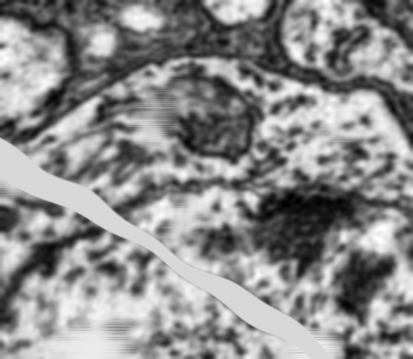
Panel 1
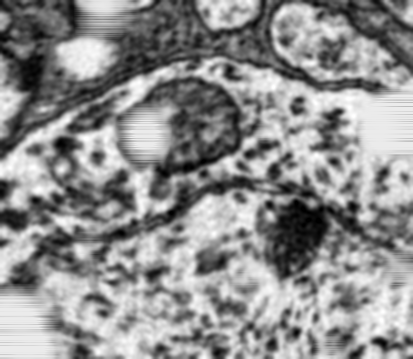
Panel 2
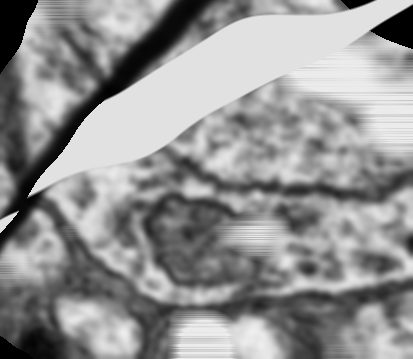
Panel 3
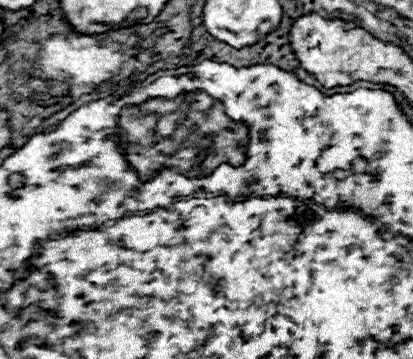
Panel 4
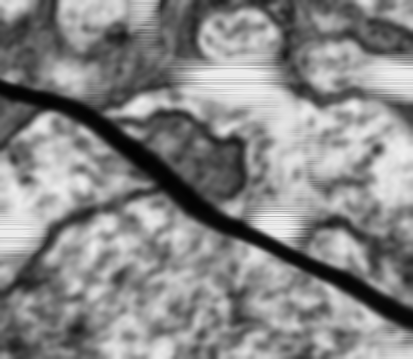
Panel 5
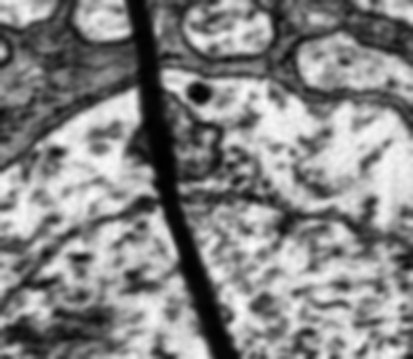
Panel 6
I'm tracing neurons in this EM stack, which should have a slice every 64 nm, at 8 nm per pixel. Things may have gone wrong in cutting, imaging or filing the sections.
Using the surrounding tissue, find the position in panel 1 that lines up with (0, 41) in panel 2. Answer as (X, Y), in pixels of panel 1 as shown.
(15, 17)

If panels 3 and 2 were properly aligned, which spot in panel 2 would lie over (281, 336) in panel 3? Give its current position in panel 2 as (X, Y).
(56, 75)

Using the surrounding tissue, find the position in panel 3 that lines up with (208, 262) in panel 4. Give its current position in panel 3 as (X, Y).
(241, 115)

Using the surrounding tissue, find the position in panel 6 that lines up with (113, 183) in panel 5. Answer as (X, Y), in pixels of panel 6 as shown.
(130, 192)

